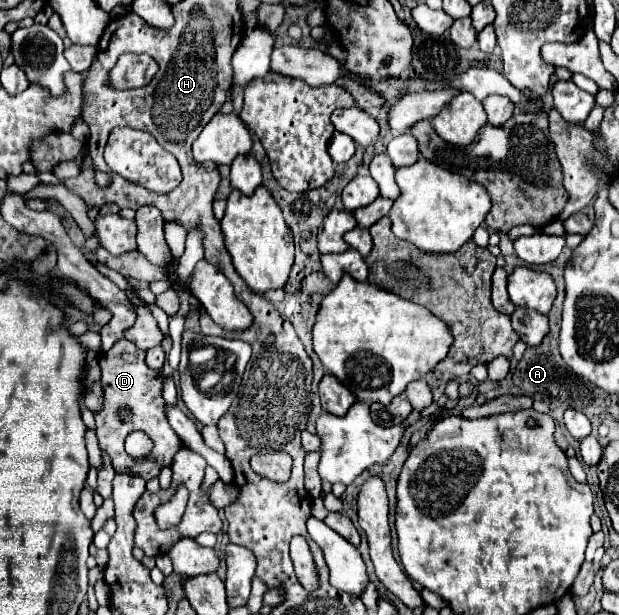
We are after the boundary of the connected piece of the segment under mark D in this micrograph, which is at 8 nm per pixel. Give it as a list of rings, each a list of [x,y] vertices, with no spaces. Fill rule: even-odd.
[[[119,339],[105,355],[101,355],[99,367],[101,367],[101,385],[103,385],[103,407],[93,415],[97,423],[97,439],[101,449],[109,453],[117,473],[141,475],[145,481],[157,477],[161,465],[171,465],[175,451],[183,447],[181,439],[171,429],[165,415],[165,401],[161,397],[165,381],[163,369],[147,367],[145,351],[141,351],[127,339]],[[137,429],[143,431],[153,441],[153,449],[145,459],[133,459],[131,455],[127,455],[123,447],[125,437]]]

